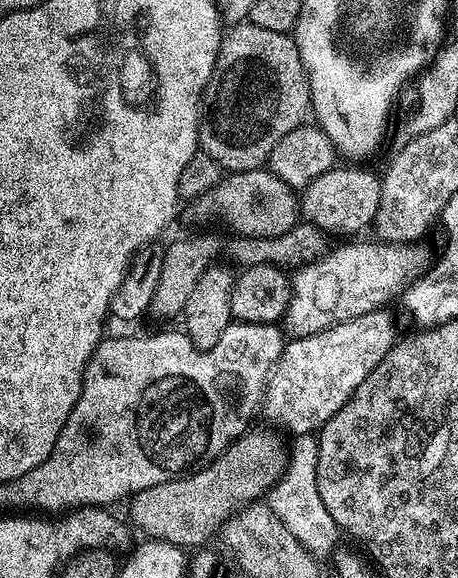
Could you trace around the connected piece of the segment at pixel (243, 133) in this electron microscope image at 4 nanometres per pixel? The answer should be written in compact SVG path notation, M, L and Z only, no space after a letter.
M248 20L230 25L224 31L215 68L205 85L203 117L197 126L200 153L211 156L225 172L260 170L268 163L275 144L302 125L310 110L309 77L305 75L296 37L270 32Z

